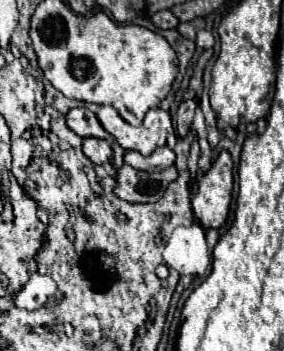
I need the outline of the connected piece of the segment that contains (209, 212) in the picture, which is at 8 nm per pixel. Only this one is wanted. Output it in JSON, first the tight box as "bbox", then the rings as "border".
{"bbox":[191,155,233,229],"border":[[[219,155],[211,171],[207,171],[197,183],[197,191],[191,199],[195,219],[207,229],[219,229],[231,207],[231,189],[233,189],[233,161],[229,155]]]}

